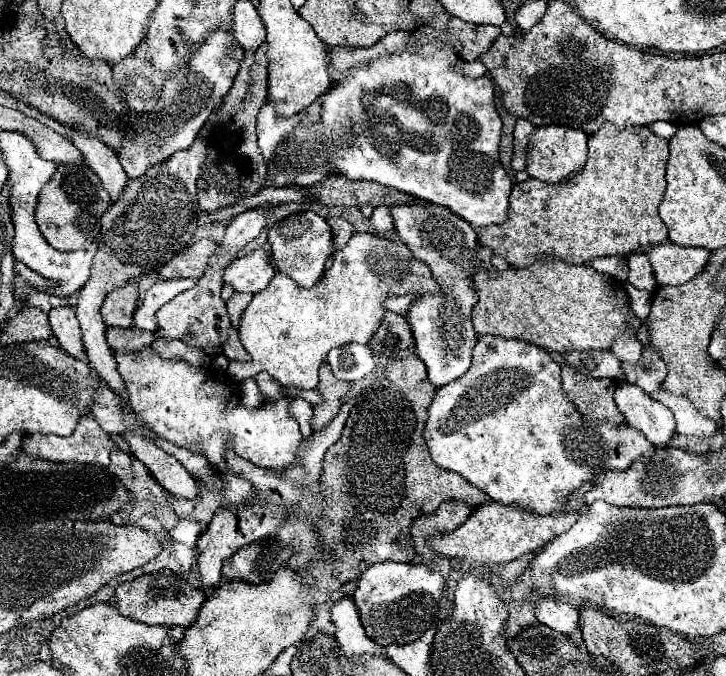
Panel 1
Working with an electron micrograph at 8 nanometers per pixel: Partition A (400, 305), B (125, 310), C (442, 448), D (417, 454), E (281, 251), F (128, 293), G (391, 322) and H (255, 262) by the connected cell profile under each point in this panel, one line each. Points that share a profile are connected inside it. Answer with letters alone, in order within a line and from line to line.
A
B F
C
D
E
G
H

